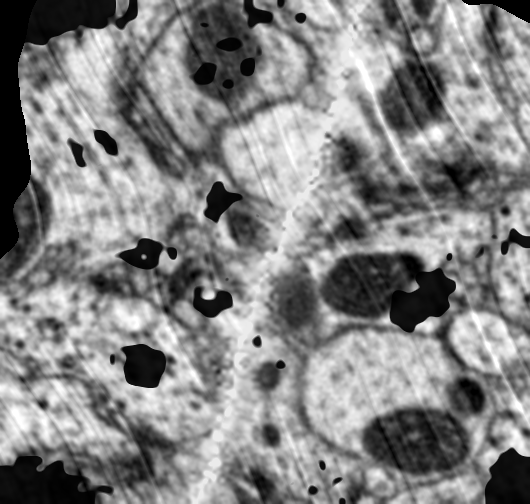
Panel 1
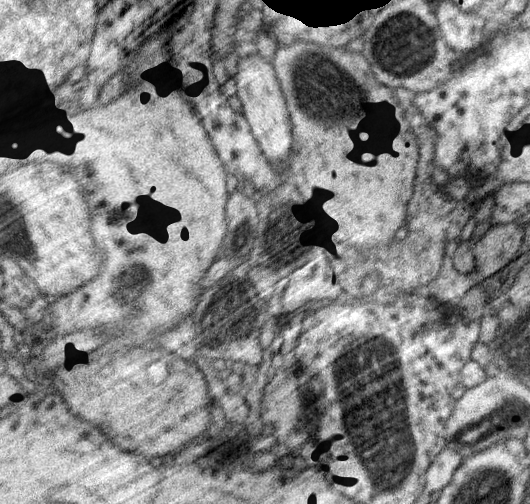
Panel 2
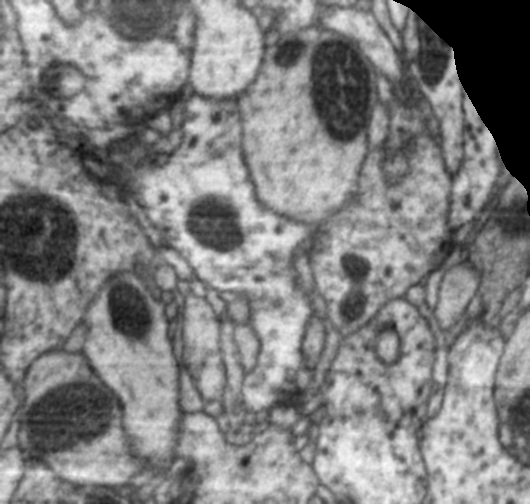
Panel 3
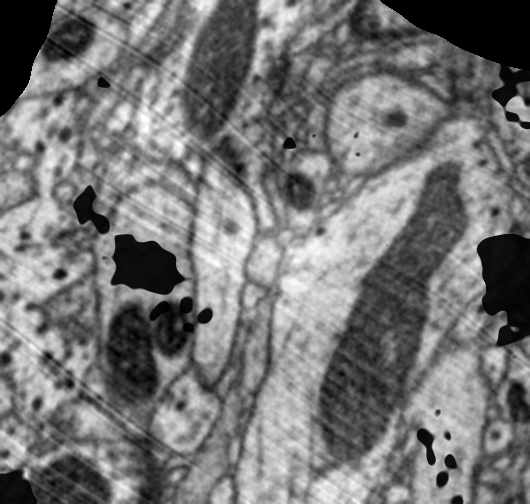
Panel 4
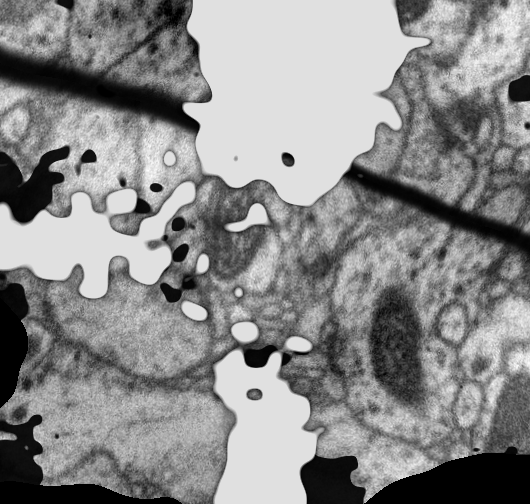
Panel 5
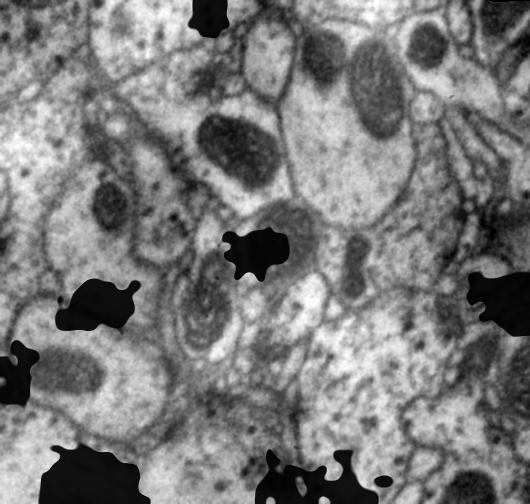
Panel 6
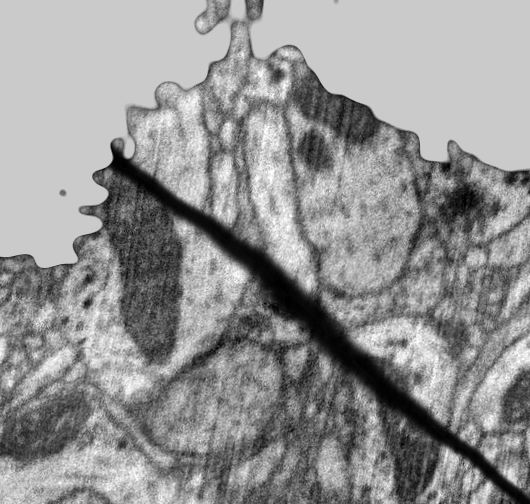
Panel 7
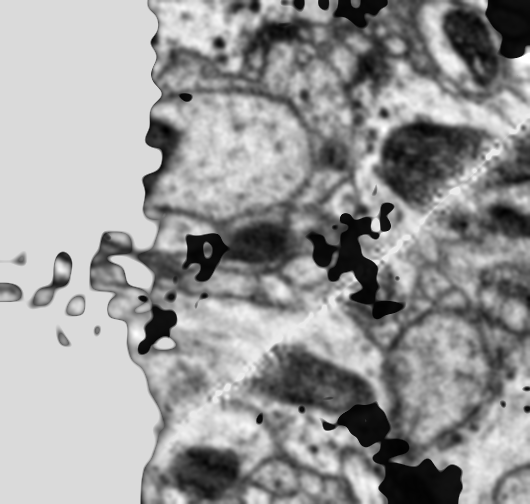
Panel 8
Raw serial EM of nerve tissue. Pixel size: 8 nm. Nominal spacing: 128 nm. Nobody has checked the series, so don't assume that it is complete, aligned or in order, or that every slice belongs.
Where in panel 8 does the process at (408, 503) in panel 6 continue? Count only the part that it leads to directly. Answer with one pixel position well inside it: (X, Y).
(516, 107)

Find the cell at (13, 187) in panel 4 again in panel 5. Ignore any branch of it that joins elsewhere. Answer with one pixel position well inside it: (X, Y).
(499, 212)

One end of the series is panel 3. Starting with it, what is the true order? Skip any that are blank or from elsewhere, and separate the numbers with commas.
3, 1, 6, 5, 2, 8, 7, 4

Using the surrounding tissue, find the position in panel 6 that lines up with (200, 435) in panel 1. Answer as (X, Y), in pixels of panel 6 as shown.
(429, 292)

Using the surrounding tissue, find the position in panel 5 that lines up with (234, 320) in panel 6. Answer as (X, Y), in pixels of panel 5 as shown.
(262, 241)

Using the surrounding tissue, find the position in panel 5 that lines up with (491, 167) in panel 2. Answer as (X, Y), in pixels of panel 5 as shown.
(492, 133)

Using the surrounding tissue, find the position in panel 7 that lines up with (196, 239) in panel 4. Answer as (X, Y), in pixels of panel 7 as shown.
(312, 271)

